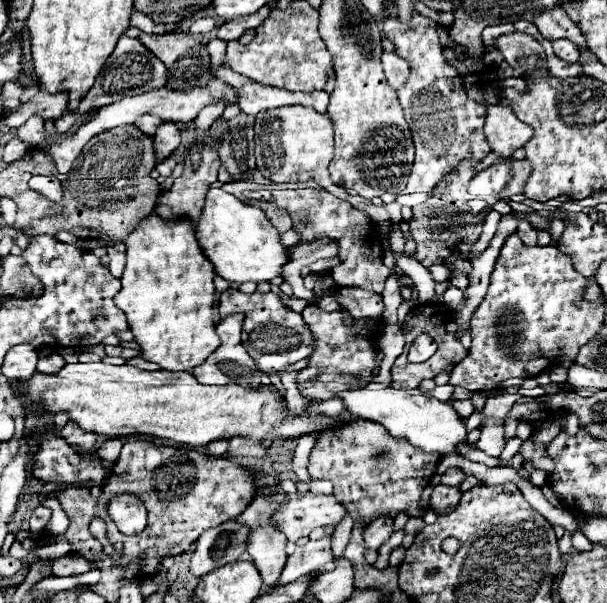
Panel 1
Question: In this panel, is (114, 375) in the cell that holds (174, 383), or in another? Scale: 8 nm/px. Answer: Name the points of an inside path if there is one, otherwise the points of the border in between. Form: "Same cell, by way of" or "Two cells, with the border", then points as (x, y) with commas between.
Same cell, by way of (145, 380)

